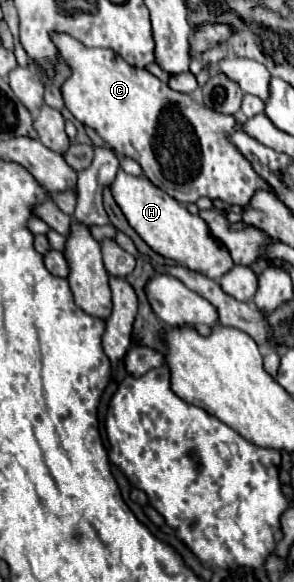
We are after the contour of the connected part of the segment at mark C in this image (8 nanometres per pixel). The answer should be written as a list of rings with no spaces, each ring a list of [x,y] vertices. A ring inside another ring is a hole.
[[[53,31],[51,39],[53,39],[53,45],[57,47],[59,61],[71,69],[71,75],[59,87],[65,107],[73,113],[77,121],[95,129],[111,149],[137,161],[145,177],[151,183],[157,183],[161,189],[165,189],[173,199],[181,201],[183,205],[189,205],[205,195],[209,199],[221,197],[227,203],[243,207],[249,203],[255,189],[259,187],[269,189],[267,183],[255,175],[249,161],[227,139],[227,135],[233,129],[237,129],[235,117],[221,115],[213,109],[203,107],[193,97],[169,89],[167,83],[159,81],[149,71],[125,63],[125,59],[121,59],[121,55],[117,55],[115,51],[85,47],[81,41],[61,31]]]

